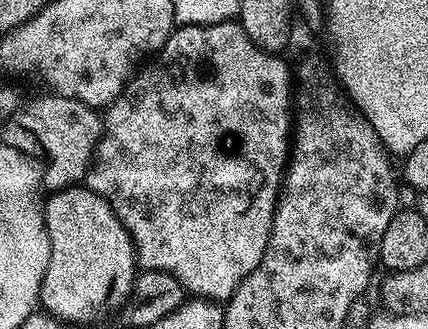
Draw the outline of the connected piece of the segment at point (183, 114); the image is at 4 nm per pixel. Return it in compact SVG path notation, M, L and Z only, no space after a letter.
M236 20L220 21L214 25L181 25L174 28L167 43L159 51L156 58L158 61L154 63L153 69L146 73L138 72L127 86L128 95L116 97L104 110L103 132L97 143L91 168L84 178L84 188L95 191L109 202L119 223L123 223L133 241L136 264L142 270L172 273L175 279L179 279L186 294L194 298L218 303L228 301L239 283L244 277L251 275L251 271L259 267L259 259L263 259L263 251L271 235L277 194L281 192L281 182L291 148L291 69L279 58L277 53L267 53L260 49Z

